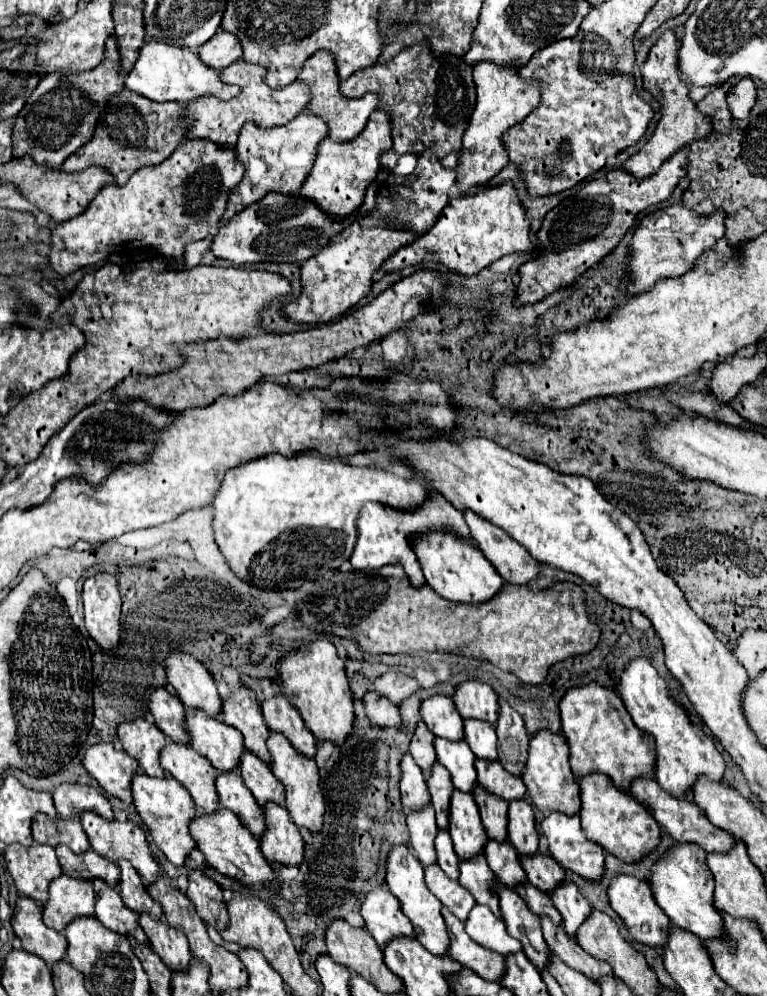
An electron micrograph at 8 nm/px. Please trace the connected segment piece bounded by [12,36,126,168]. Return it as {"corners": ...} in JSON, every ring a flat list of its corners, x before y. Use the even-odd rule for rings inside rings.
{"corners":[[110,36,110,40,106,40,106,60,100,66,86,72,54,72,40,80,38,88,26,102,26,108,22,108,22,112,14,118,14,156,32,154,42,166,62,166,68,156,92,140,98,120,106,112,108,100,124,88,118,38]]}

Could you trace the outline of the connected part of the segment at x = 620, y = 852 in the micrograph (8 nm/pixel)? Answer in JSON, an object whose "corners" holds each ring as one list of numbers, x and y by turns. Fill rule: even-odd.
{"corners":[[600,772,578,778,578,784,582,796,580,820,588,840,594,840,610,854,626,862,638,862,644,854,656,848,656,844,660,842,660,826,650,816,650,812,646,812,646,808,638,800,634,800,630,792,616,788,616,784]]}

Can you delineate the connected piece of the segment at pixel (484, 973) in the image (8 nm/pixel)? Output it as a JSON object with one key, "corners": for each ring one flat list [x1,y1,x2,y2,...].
{"corners":[[442,908,442,916,446,920,448,936,450,936,450,946,446,954,486,980,500,980,504,972,504,956,476,944,466,934,464,922,458,920,448,908]]}

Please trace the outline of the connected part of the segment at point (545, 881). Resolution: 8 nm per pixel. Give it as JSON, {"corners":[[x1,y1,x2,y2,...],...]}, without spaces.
{"corners":[[536,852,528,856,520,856,520,864,530,884,534,884,536,888,542,888,542,892,548,892,550,888,554,888,558,882,564,880,562,866,550,854]]}

